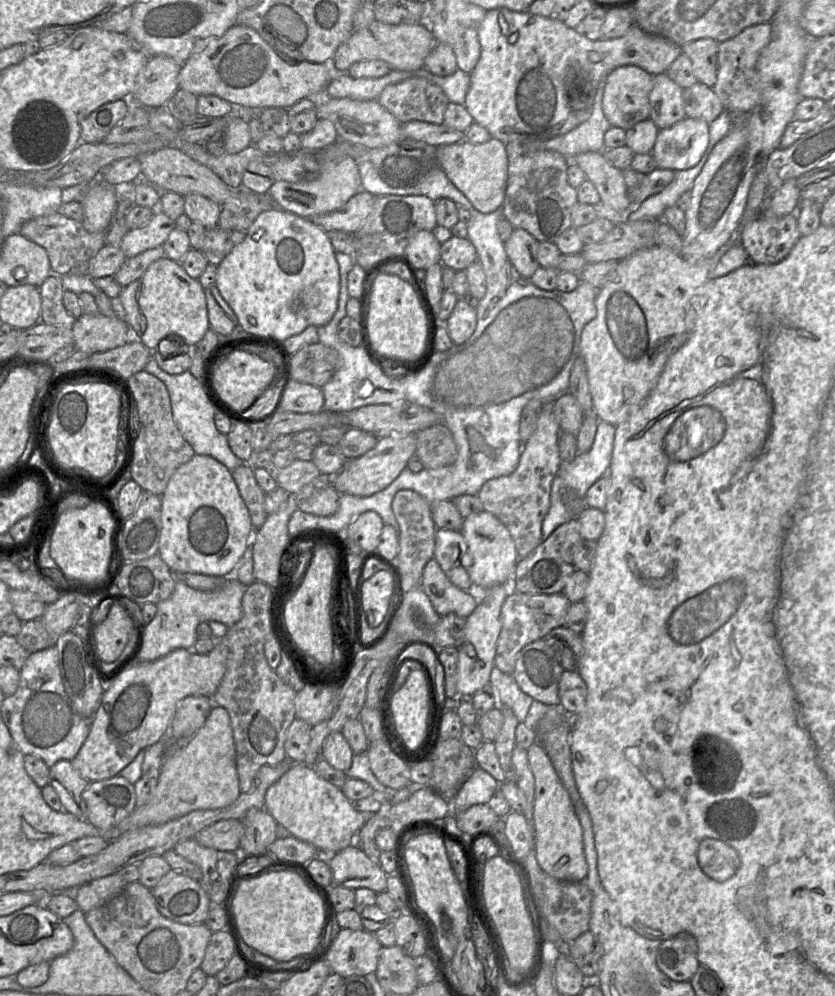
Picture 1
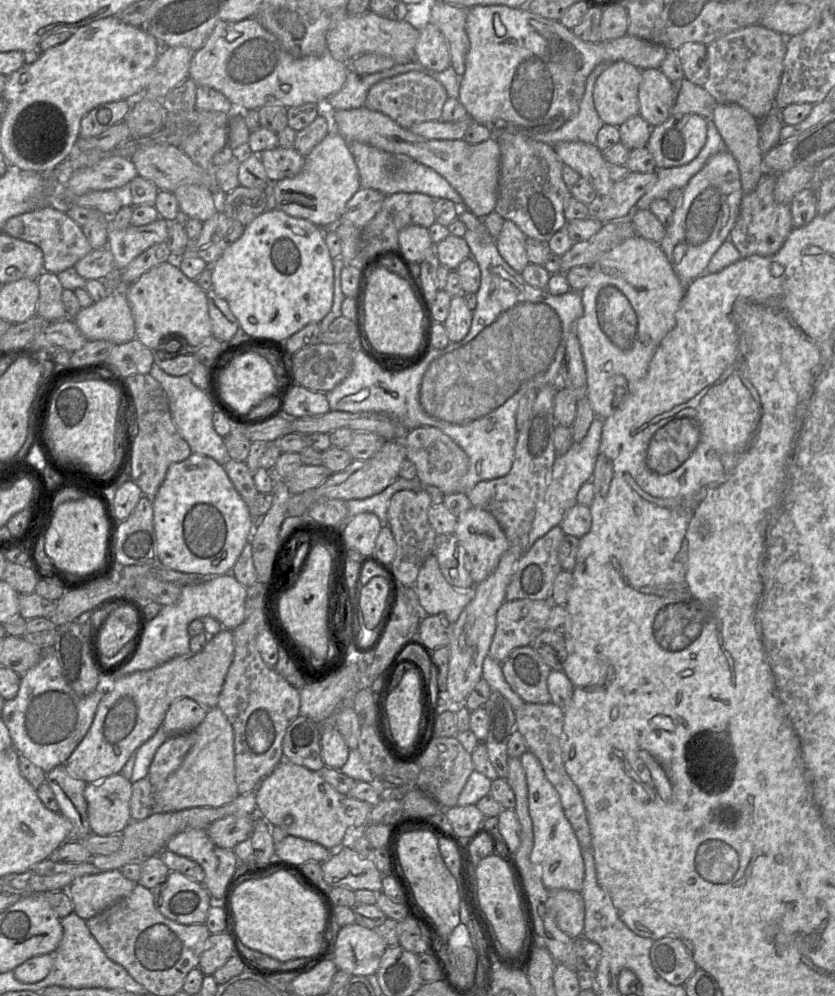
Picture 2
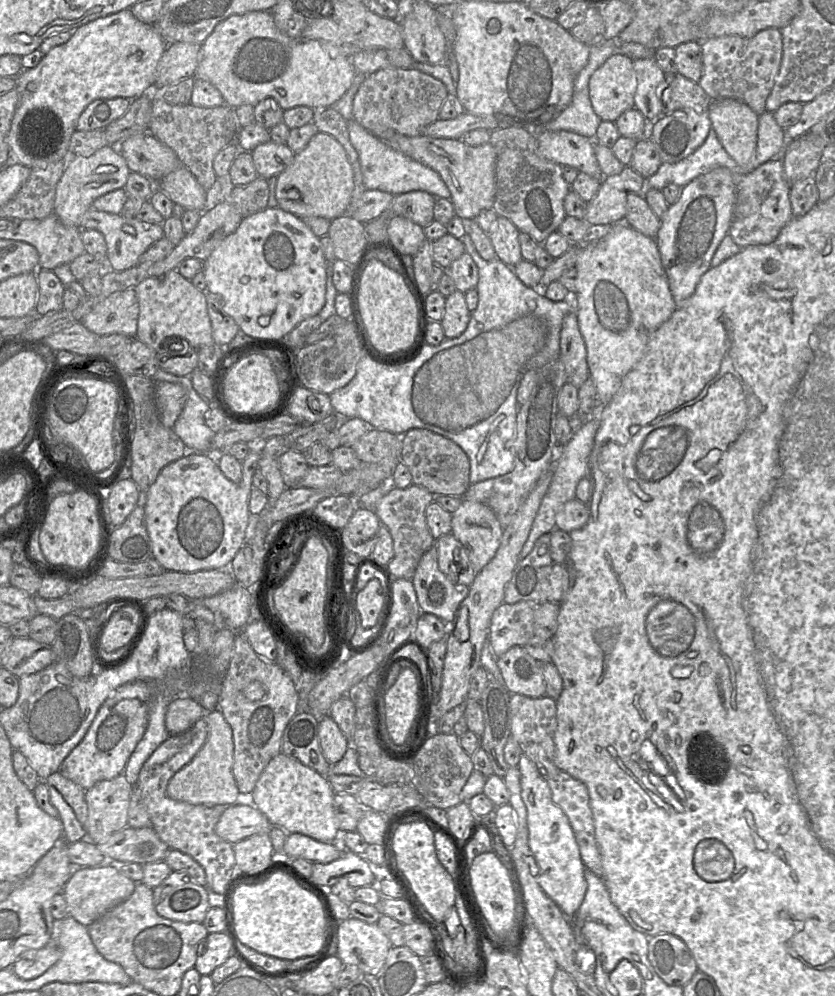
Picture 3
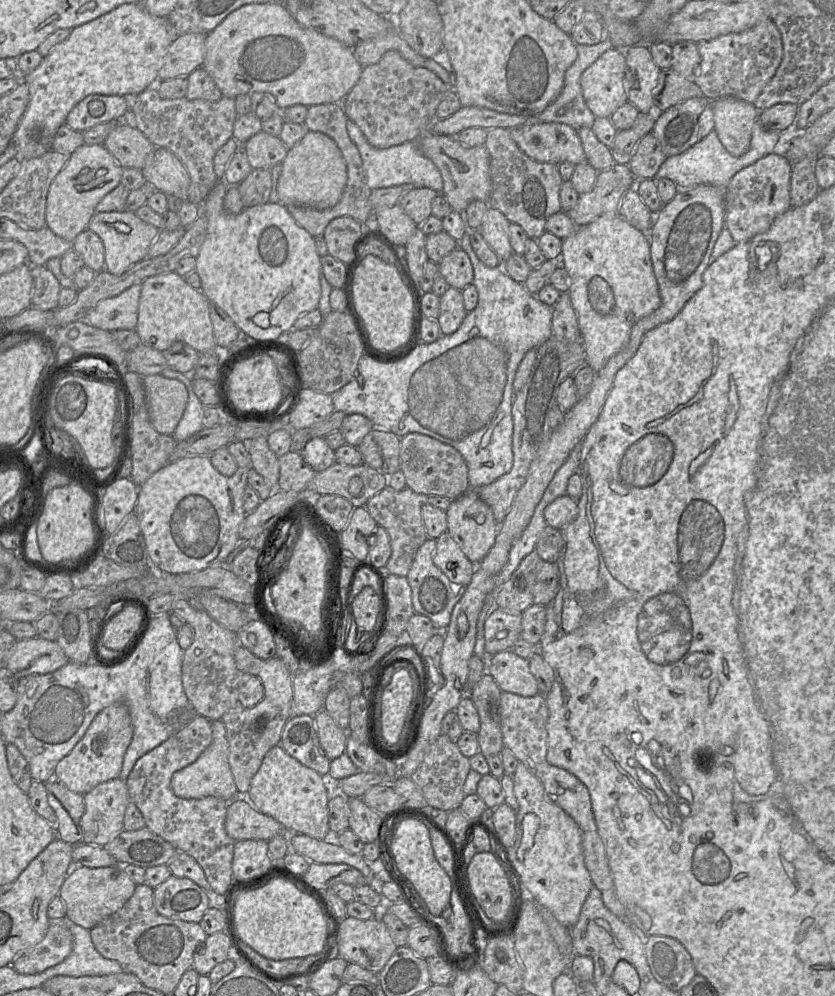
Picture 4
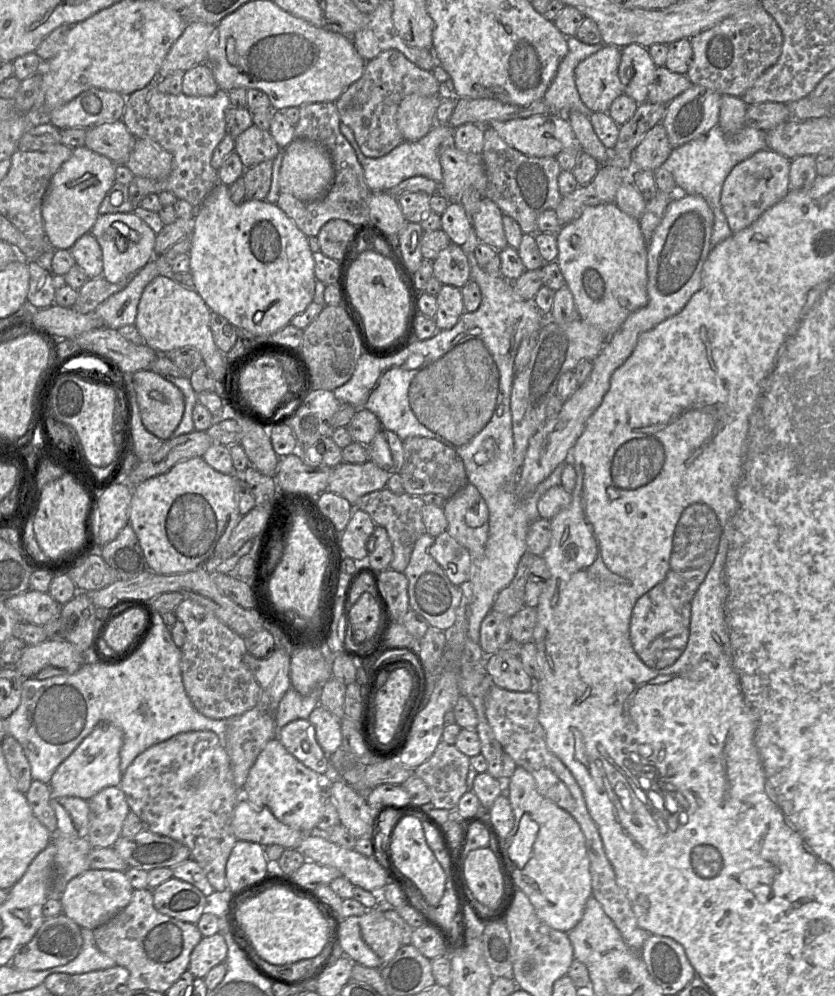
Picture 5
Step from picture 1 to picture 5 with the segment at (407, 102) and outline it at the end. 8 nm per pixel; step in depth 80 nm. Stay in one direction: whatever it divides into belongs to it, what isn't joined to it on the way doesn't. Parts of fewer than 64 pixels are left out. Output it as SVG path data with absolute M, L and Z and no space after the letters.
M386 50L366 62L360 79L352 83L336 100L340 120L354 133L361 152L369 158L379 158L388 154L404 142L398 128L396 114L400 102L408 95L437 96L441 83L398 50Z

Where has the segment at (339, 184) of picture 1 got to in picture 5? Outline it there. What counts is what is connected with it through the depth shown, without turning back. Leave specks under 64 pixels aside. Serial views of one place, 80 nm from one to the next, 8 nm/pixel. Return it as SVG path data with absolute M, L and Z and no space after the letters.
M294 139L283 150L283 161L279 174L279 191L303 202L323 199L329 192L335 178L335 171L328 150L307 139Z

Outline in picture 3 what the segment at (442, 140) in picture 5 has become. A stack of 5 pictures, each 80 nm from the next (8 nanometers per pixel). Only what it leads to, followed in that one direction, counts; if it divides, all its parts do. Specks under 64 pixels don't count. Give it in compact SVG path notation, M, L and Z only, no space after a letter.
M356 75L347 92L331 107L347 120L350 142L359 156L366 190L380 190L394 196L410 191L425 191L435 198L450 199L451 193L437 172L392 149L353 119L353 100L365 76Z

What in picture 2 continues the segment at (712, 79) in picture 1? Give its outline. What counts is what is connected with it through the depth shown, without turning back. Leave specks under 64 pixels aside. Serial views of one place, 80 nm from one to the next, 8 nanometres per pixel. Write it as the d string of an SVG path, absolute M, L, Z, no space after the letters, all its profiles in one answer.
M689 42L680 46L676 52L682 64L684 77L696 85L703 86L709 76L707 45Z

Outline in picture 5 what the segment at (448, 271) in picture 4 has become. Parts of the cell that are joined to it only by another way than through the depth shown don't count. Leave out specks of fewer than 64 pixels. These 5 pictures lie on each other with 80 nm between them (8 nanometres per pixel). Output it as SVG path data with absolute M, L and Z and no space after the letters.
M450 243L433 260L433 276L443 285L462 289L471 280L471 265L461 246Z

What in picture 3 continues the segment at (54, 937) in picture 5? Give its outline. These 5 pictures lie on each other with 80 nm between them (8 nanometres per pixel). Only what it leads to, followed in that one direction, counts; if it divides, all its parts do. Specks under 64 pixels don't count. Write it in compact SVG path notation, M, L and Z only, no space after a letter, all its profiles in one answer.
M50 941L46 946L23 953L12 965L14 973L24 979L31 980L41 976L60 958L60 950Z

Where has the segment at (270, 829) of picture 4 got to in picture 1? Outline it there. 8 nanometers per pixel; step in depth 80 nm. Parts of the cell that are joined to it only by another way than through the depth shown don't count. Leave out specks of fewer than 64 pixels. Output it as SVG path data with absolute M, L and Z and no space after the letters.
M240 819L218 821L195 835L197 842L220 851L238 852L245 828Z

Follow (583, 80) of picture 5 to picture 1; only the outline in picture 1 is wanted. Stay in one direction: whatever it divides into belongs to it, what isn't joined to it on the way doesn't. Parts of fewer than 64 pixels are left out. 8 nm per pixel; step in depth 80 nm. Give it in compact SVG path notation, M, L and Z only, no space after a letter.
M635 65L612 70L605 79L602 108L613 127L625 131L649 119L653 75Z

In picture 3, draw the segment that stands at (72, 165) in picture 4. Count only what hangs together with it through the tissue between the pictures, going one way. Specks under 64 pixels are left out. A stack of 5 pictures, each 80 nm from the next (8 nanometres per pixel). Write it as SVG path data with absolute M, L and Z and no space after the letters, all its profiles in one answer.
M104 146L89 157L72 156L56 186L53 214L66 226L80 226L83 215L94 200L111 191L124 188L131 173L117 146Z

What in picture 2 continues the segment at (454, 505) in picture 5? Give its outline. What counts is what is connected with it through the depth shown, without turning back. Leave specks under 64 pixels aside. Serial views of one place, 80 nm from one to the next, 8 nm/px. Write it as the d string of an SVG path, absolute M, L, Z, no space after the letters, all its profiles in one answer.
M472 506L457 516L454 531L466 552L466 568L474 583L485 580L497 567L503 553L511 543L496 518L487 510Z

